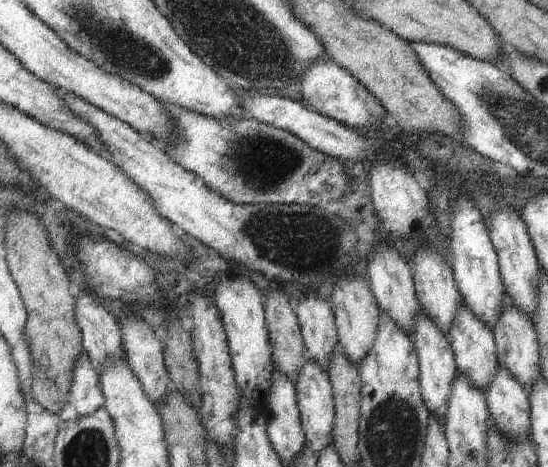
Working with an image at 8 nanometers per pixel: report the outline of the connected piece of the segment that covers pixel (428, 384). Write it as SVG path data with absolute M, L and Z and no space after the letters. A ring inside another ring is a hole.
M421 309L418 312L417 323L414 323L410 341L417 351L417 361L420 365L421 399L429 414L437 421L445 422L446 403L450 394L451 382L455 375L455 362L449 341L444 333L434 324L434 320Z

